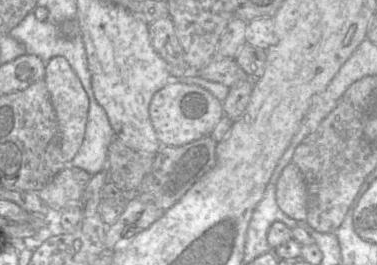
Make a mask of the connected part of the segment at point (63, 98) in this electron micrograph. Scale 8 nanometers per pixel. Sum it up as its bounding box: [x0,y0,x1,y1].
[44,56,89,161]

